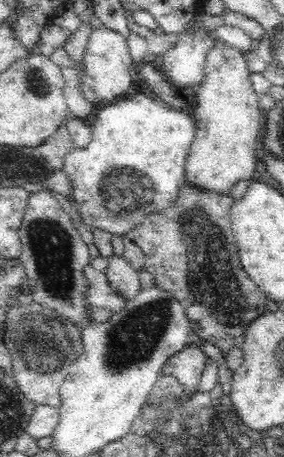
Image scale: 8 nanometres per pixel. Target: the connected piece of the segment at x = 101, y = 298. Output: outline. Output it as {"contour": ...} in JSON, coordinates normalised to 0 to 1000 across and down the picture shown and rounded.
{"contour":[[[310,575],[292,586],[292,606],[299,613],[299,632],[292,635],[299,665],[359,670],[394,685],[437,674],[447,659],[405,648],[384,632],[380,611],[366,595],[335,591],[320,575]]]}

